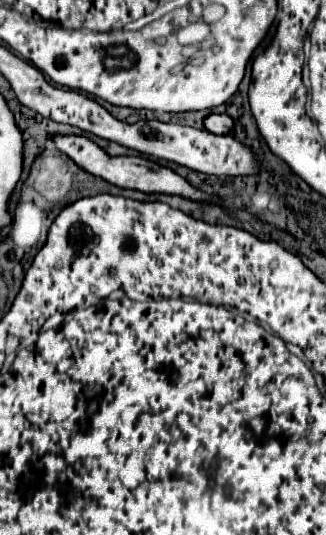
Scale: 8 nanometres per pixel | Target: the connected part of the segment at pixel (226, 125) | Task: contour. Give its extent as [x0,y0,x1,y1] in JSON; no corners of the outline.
[204,114,232,134]

